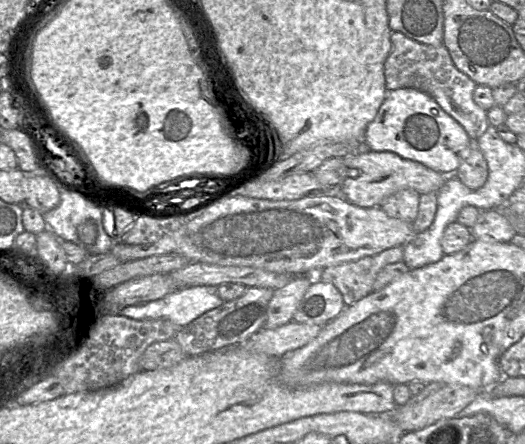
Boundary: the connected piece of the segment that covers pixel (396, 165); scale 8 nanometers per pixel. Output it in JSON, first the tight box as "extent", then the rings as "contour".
{"extent":[341,151,449,207],"contour":[[[369,151],[363,154],[349,154],[342,157],[347,168],[354,168],[358,175],[355,178],[345,178],[341,183],[344,198],[350,203],[362,207],[380,207],[389,196],[403,189],[413,189],[420,195],[438,192],[449,175],[438,173],[416,161],[403,159],[393,152]]]}

